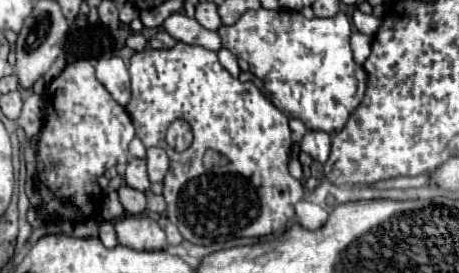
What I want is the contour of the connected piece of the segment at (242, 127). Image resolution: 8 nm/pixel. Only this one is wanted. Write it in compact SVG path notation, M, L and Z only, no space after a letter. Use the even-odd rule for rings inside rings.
M176 43L172 49L146 47L144 51L134 53L130 79L132 97L124 109L130 115L144 147L162 147L170 157L170 169L162 181L162 197L168 205L168 219L180 229L186 241L210 245L236 237L262 237L282 231L288 225L288 221L294 217L294 205L304 197L302 181L288 173L292 147L288 117L280 113L280 109L276 109L252 81L240 83L220 65L214 51L186 43ZM176 119L184 119L194 133L192 147L182 153L170 149L164 141L168 125ZM206 149L220 151L228 159L228 165L222 167L224 171L206 171L202 165Z

